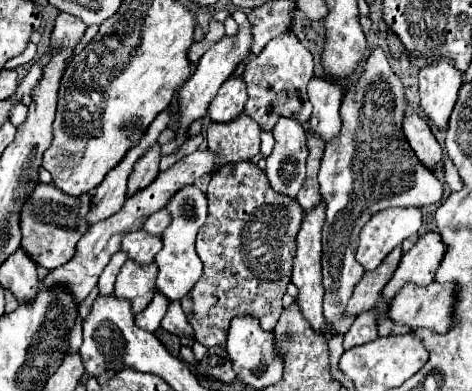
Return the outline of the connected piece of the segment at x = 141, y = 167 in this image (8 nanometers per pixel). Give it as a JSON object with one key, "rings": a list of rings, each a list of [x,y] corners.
{"rings":[[[159,144],[153,146],[143,158],[139,158],[139,162],[135,164],[135,170],[131,174],[131,180],[129,180],[129,192],[127,194],[137,194],[139,190],[147,188],[159,174]]]}

